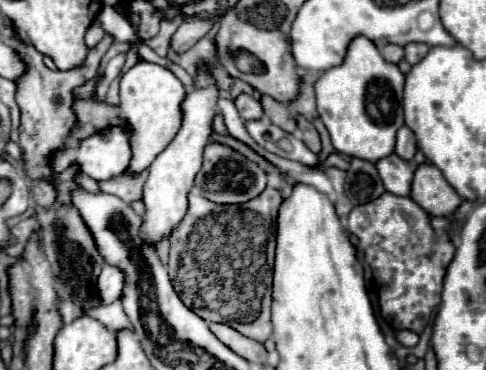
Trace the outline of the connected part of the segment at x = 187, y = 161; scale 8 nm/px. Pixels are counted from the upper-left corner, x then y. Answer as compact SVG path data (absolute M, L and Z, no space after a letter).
M203 68L199 76L195 78L195 88L187 92L187 98L183 100L183 126L171 140L171 144L153 160L149 166L149 178L143 186L143 204L145 204L145 216L143 226L139 228L139 238L143 242L155 246L161 240L167 240L171 236L171 230L179 226L183 220L183 214L187 214L187 196L193 188L195 174L201 170L201 156L203 148L213 132L213 116L217 112L217 98L219 90L215 88L213 76Z

